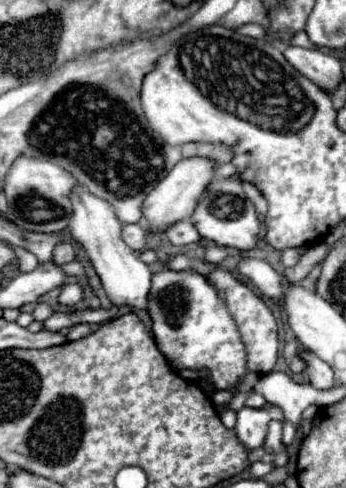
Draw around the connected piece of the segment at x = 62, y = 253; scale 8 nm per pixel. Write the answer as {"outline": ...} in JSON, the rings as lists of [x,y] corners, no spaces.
{"outline":[[[64,243],[64,245],[56,247],[56,251],[54,251],[54,263],[56,265],[64,265],[64,263],[70,263],[74,259],[76,259],[76,253],[74,253],[74,247],[72,245]]]}

